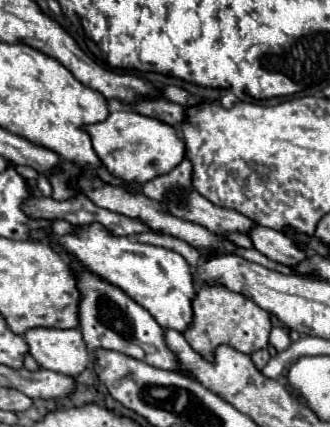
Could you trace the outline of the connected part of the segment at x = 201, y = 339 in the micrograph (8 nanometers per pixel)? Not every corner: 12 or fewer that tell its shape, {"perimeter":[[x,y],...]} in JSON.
{"perimeter":[[197,287],[183,337],[207,361],[219,345],[265,349],[269,313],[225,287]]}

